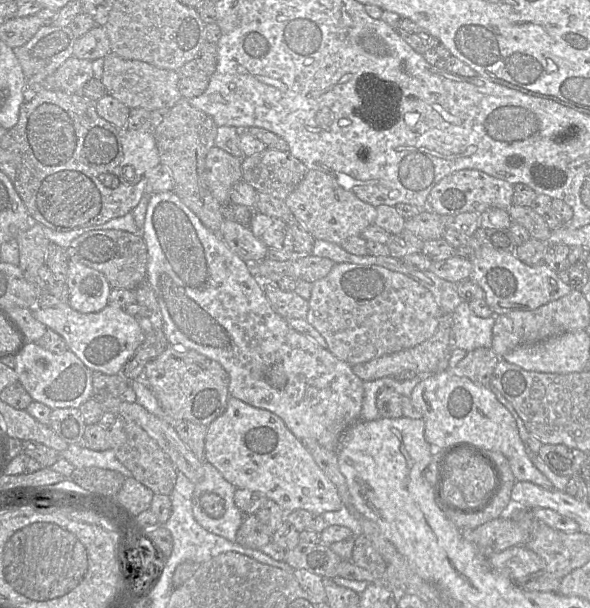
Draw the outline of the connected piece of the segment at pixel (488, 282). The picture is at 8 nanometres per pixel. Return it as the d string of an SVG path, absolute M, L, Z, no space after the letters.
M487 247L475 250L471 258L470 278L485 293L485 301L494 315L512 311L529 311L569 294L573 287L565 284L558 274L544 262L529 266L520 261L514 252L497 251Z

